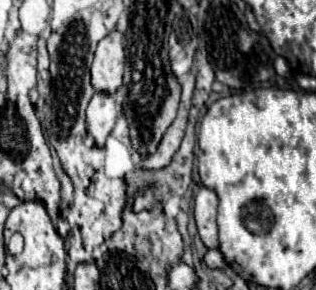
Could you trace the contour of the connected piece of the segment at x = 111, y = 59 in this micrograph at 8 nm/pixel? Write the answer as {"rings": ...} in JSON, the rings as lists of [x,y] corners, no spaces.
{"rings":[[[112,31],[98,43],[90,67],[90,83],[94,91],[112,95],[122,85],[122,75],[124,75],[122,33]]]}

